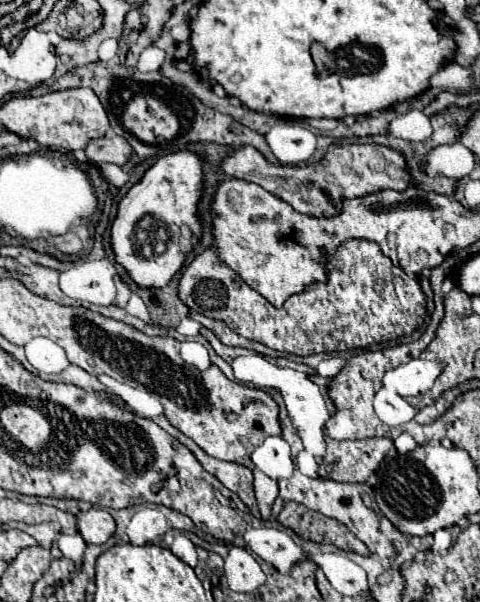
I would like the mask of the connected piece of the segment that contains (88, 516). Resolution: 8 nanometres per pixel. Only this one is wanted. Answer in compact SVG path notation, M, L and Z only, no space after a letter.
M92 507L78 515L78 531L86 543L102 545L108 541L110 535L114 535L116 525L112 515L106 509Z

